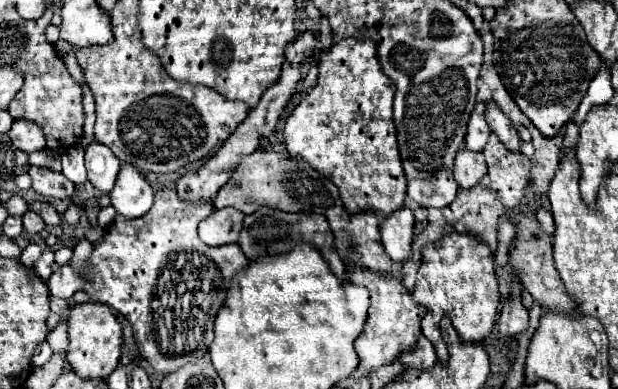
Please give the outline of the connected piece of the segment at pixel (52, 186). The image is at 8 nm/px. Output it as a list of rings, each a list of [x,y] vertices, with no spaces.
[[[30,167],[28,175],[32,179],[32,189],[44,197],[66,199],[66,197],[72,197],[76,189],[76,185],[68,181],[62,173],[52,171],[48,167]]]

